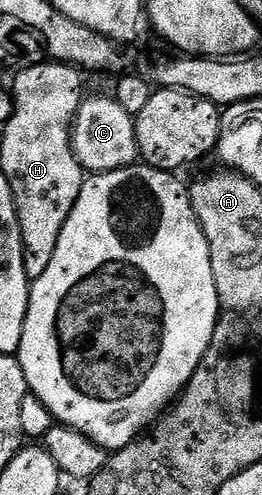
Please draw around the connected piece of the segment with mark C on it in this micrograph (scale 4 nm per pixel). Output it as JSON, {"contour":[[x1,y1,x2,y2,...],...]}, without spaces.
{"contour":[[96,95,93,99,92,96,85,98,72,121,72,148,74,157,78,157,85,172,93,175,133,166,140,154,135,118,126,113,122,105,118,105,115,97,103,99,102,96]]}

